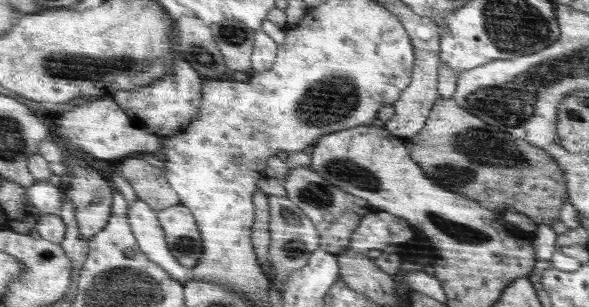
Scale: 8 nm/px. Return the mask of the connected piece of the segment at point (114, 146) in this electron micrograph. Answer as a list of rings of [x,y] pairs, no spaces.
[[[111,98],[85,102],[69,111],[60,112],[55,116],[55,122],[64,140],[75,144],[75,148],[78,145],[82,150],[79,154],[87,158],[87,162],[91,162],[91,158],[105,158],[105,160],[113,160],[115,166],[115,160],[123,156],[135,156],[143,152],[163,152],[162,138],[152,132],[144,131],[141,127],[134,126],[128,114]]]

